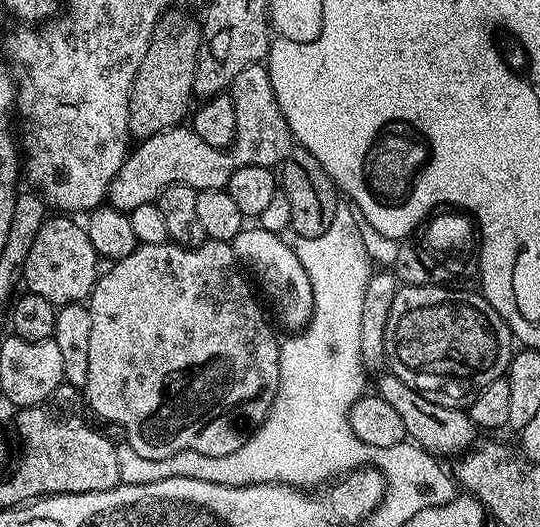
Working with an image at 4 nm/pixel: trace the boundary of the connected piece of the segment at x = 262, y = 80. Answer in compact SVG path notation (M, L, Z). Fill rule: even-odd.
M253 63L242 73L240 86L239 128L232 149L212 147L185 125L150 135L140 140L125 156L125 163L113 179L112 206L128 213L139 209L141 205L157 203L167 188L175 183L194 187L199 192L216 187L225 189L239 167L259 165L276 168L284 164L295 150L295 134L282 111L270 68L261 63Z

